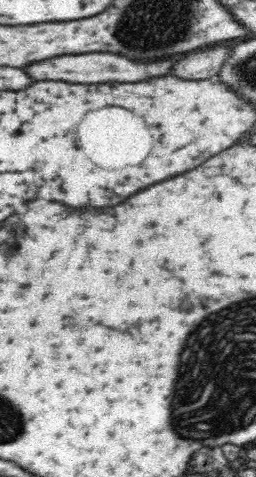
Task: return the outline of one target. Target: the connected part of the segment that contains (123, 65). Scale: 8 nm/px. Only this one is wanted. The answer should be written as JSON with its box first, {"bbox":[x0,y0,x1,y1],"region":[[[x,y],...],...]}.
{"bbox":[25,53,173,83],"region":[[[83,53],[83,55],[65,55],[65,57],[51,57],[45,61],[37,61],[33,65],[27,65],[25,71],[35,81],[67,81],[67,83],[111,83],[111,81],[143,81],[147,77],[167,75],[173,61],[155,61],[155,63],[137,63],[127,57],[119,57],[115,53]]]}

